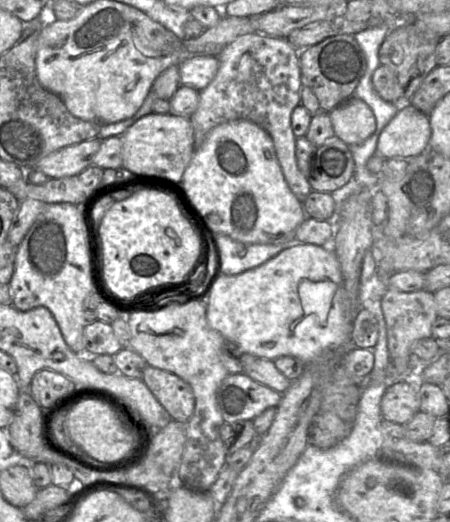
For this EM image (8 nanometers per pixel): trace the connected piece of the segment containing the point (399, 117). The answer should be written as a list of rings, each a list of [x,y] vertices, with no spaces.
[[[411,103],[402,104],[381,131],[376,154],[384,159],[414,158],[428,149],[431,133],[428,115]]]

